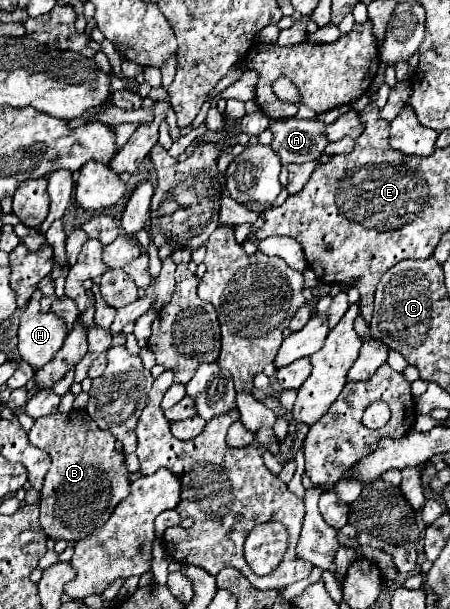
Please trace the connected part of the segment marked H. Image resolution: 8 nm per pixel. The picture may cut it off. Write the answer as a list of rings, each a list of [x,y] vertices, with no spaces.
[[[41,291],[33,293],[19,319],[19,355],[33,369],[47,365],[61,349],[67,329],[57,313],[43,313],[39,307]]]

